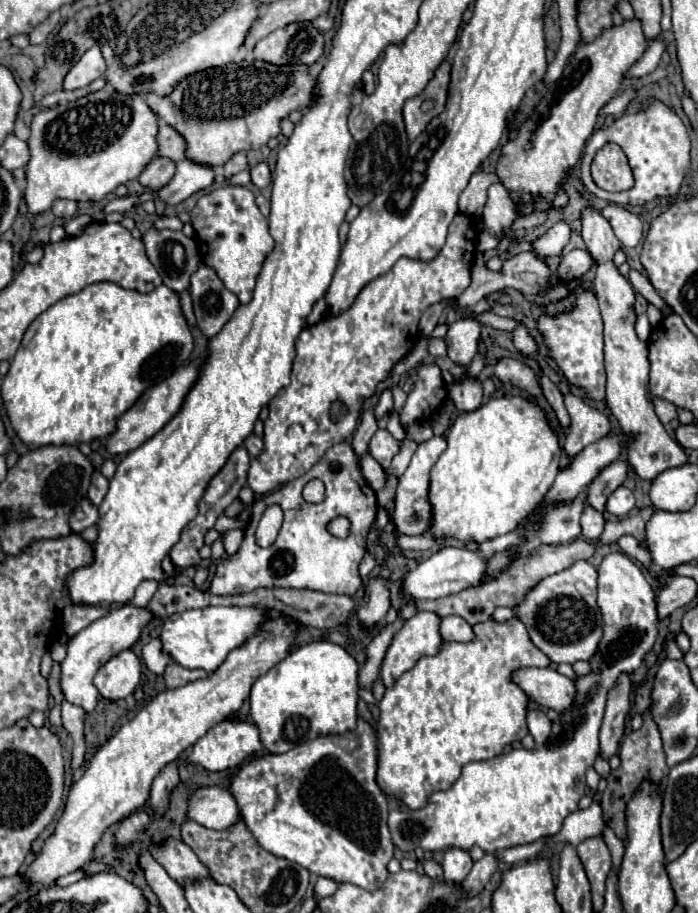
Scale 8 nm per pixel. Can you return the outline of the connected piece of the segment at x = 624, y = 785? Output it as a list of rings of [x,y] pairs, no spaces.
[[[652,708],[644,710],[642,712],[642,728],[636,730],[636,732],[630,732],[622,744],[620,744],[620,760],[622,764],[612,770],[608,774],[608,786],[602,794],[602,810],[604,810],[604,822],[608,828],[614,830],[614,834],[622,840],[626,840],[626,820],[624,820],[624,808],[626,808],[626,802],[630,800],[630,796],[636,792],[638,784],[644,780],[644,778],[650,778],[654,782],[660,782],[662,778],[668,776],[668,766],[666,766],[666,758],[664,758],[664,750],[662,750],[662,738],[660,738],[660,730],[652,718]]]

